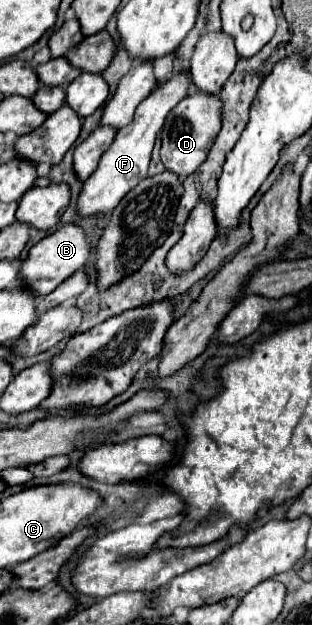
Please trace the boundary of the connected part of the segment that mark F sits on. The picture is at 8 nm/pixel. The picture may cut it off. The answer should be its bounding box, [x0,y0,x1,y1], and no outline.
[77,70,193,216]

